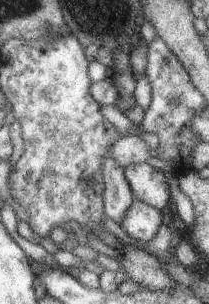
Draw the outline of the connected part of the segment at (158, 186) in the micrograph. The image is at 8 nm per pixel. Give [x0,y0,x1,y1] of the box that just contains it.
[124,162,170,210]

